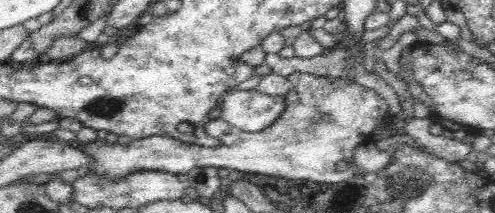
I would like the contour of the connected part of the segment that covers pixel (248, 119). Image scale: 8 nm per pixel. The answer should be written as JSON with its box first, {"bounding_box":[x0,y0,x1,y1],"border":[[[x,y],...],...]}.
{"bounding_box":[221,90,287,133],"border":[[[230,90],[224,95],[221,119],[230,126],[236,127],[244,132],[259,133],[272,126],[282,115],[287,107],[286,97],[268,96],[253,90]]]}

